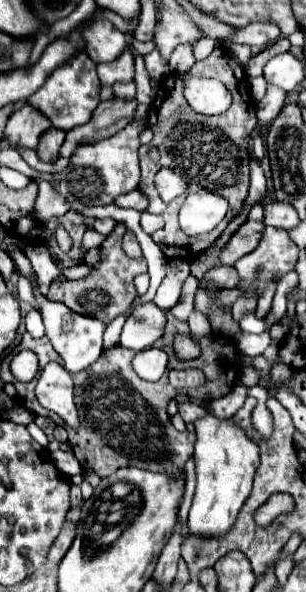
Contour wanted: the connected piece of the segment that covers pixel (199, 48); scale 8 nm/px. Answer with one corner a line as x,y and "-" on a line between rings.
199,39
195,45
195,59
205,59
215,45
227,45
223,39

